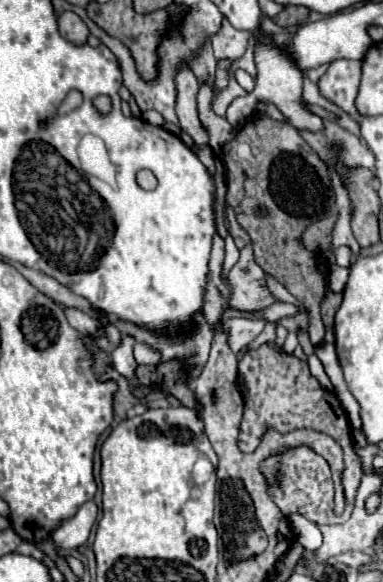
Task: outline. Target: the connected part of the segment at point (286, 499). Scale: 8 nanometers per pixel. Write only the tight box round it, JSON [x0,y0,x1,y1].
[263,448,351,524]

